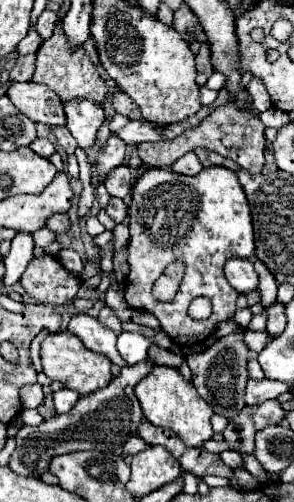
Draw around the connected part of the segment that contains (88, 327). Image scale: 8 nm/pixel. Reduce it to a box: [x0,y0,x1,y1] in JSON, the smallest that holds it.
[69,313,127,367]

